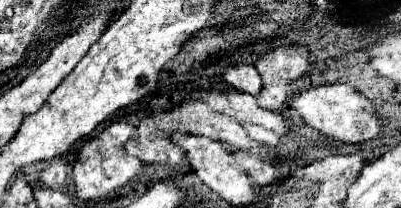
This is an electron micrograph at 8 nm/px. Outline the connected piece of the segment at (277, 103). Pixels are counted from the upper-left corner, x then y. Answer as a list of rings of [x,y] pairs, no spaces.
[[[279,47],[269,49],[259,61],[257,71],[263,77],[263,91],[257,97],[263,109],[281,111],[285,107],[285,91],[289,85],[299,83],[309,75],[307,49]]]

